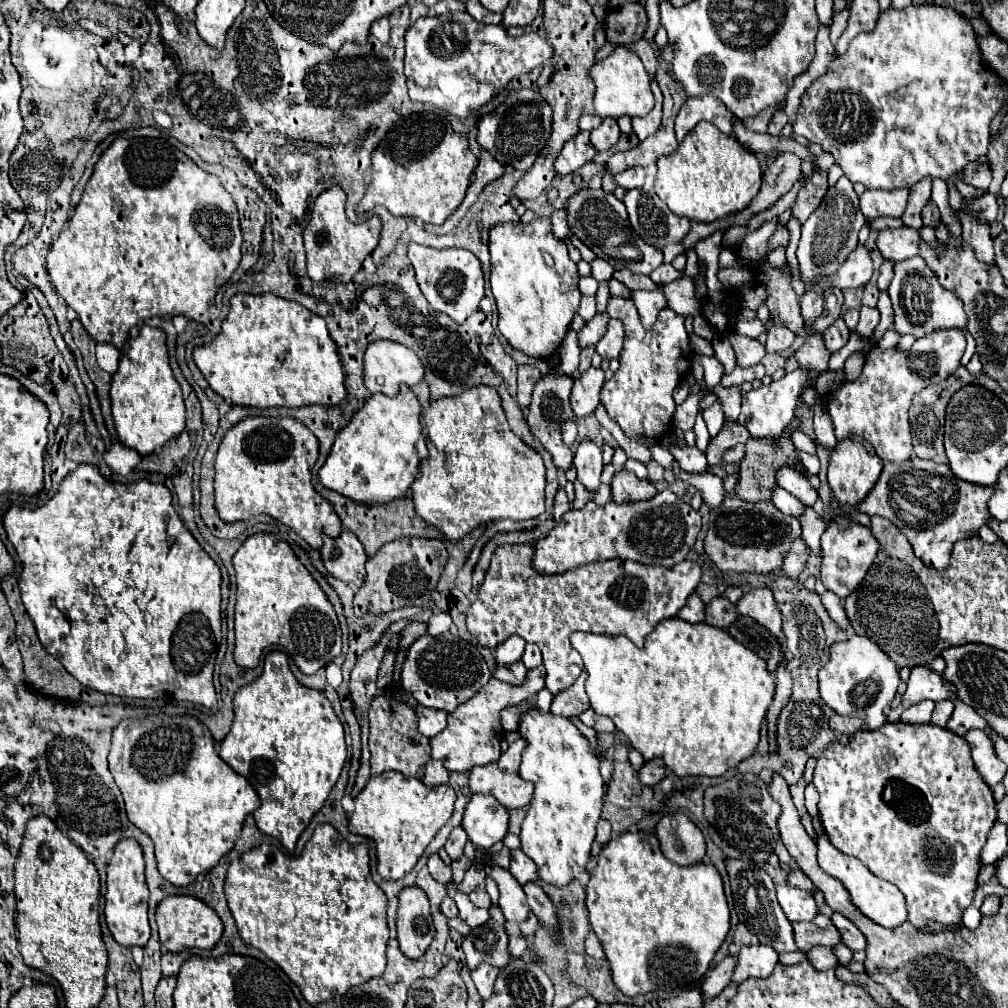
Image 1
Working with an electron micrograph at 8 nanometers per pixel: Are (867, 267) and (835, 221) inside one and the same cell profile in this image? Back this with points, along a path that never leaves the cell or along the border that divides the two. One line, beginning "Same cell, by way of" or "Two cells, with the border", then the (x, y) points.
Two cells, with the border (816, 288), (820, 279), (835, 275), (835, 272), (847, 261), (849, 254), (857, 248), (858, 243)

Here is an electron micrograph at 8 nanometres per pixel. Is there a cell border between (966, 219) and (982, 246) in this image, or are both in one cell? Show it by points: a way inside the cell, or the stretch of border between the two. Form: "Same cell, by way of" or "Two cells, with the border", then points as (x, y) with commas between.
Same cell, by way of (974, 227)

